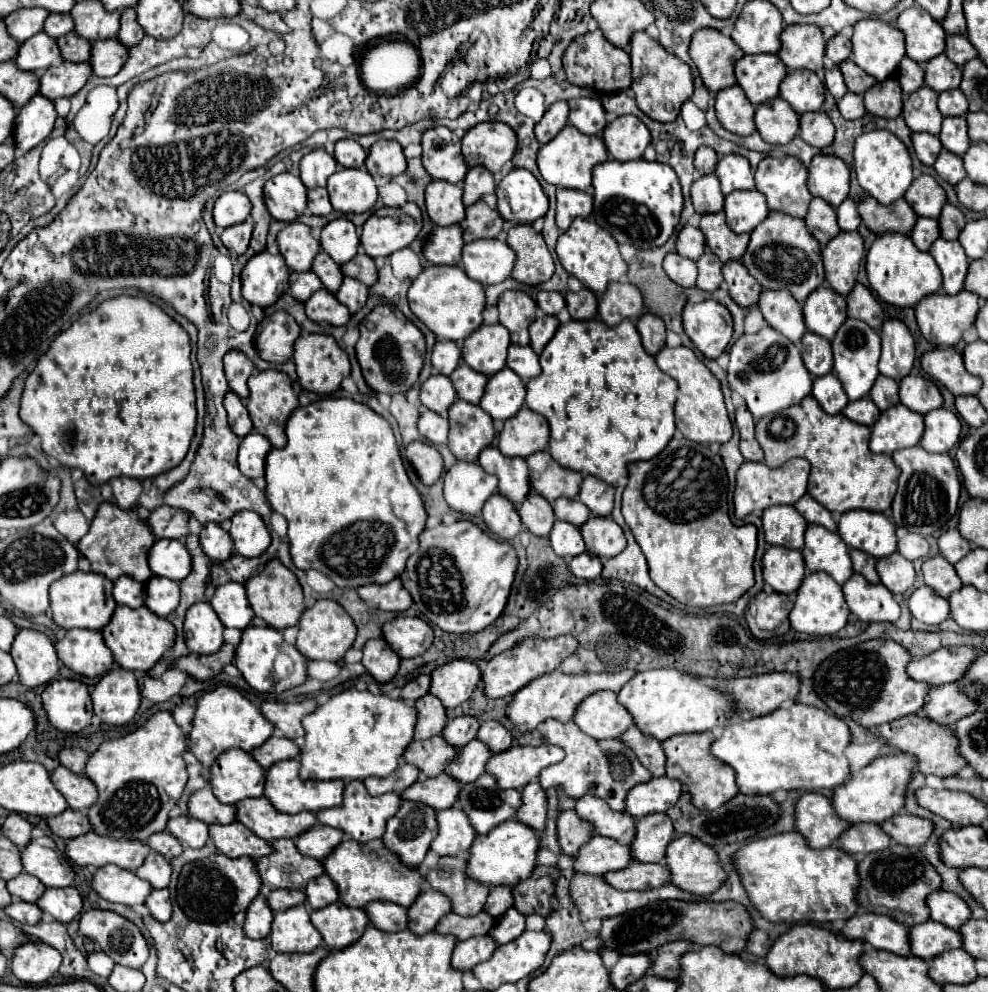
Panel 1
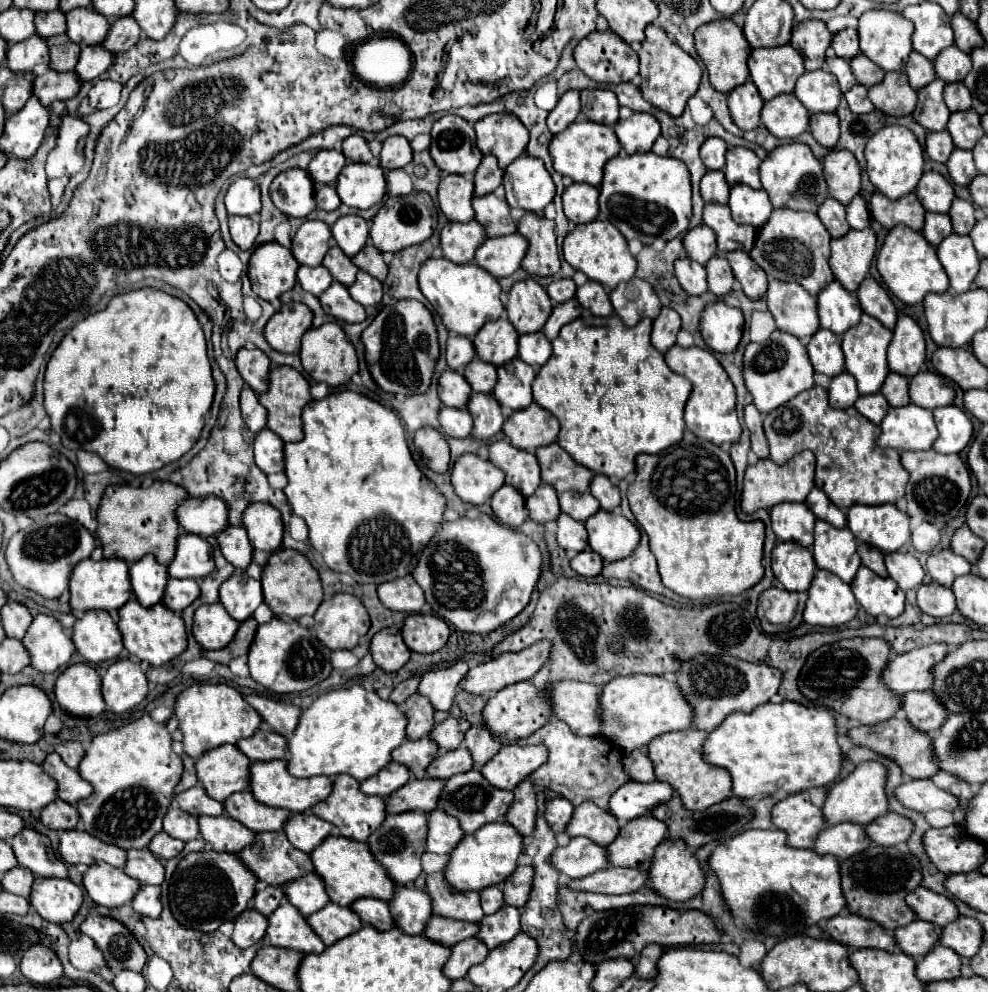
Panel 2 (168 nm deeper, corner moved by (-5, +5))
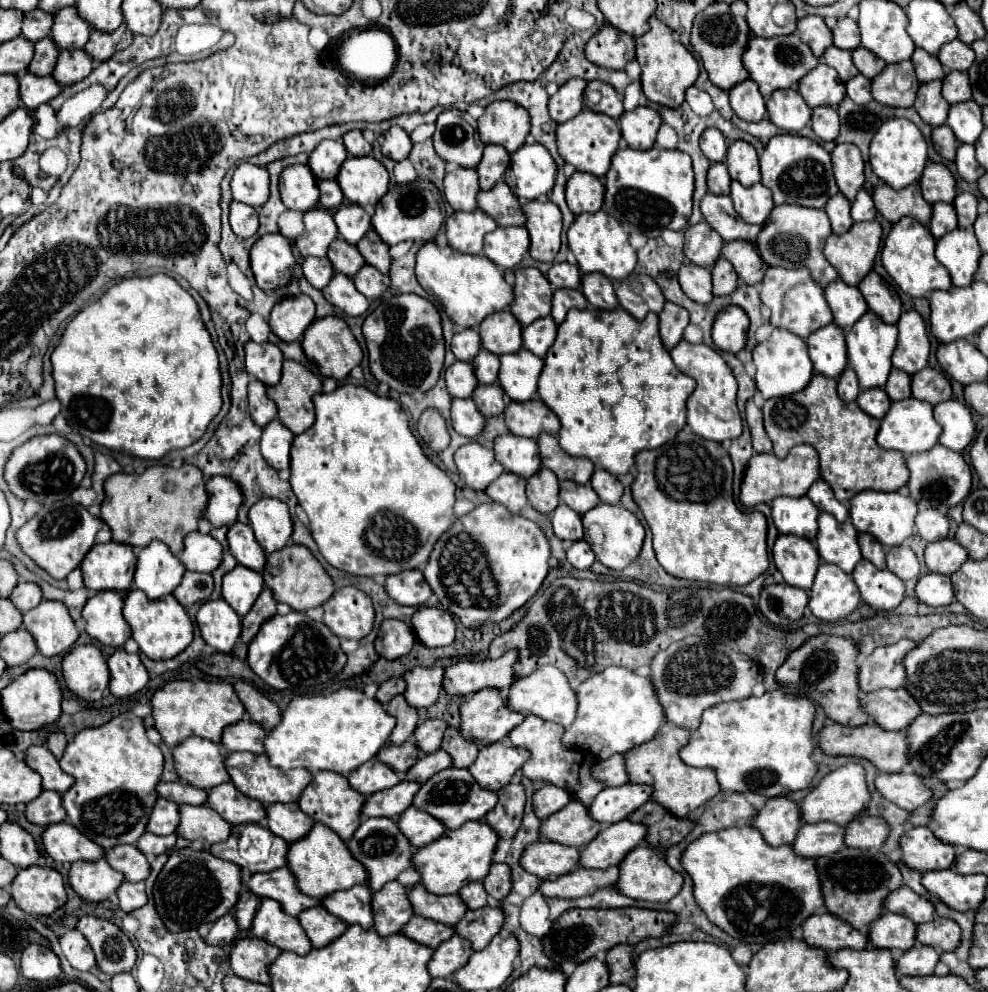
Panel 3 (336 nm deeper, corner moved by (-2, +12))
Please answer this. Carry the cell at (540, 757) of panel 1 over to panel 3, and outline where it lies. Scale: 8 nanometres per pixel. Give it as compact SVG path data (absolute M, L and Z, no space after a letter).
M500 741L482 747L476 761L468 767L468 771L482 789L498 791L510 783L512 775L524 765L526 759L526 749Z

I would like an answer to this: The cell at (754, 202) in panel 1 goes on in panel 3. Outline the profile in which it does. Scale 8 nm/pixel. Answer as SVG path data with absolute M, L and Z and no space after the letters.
M732 181L732 201L736 213L746 221L754 225L764 225L774 201L772 201L772 191L764 187L762 183L756 183L754 187L742 187L738 181Z

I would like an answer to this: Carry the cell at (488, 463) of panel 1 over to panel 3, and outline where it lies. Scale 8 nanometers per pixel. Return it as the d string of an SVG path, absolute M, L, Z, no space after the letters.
M506 433L494 441L494 453L508 471L524 479L530 479L540 469L540 453L534 439Z

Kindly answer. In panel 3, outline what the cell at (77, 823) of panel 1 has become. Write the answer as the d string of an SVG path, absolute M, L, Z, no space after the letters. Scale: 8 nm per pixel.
M42 791L34 801L26 805L26 819L40 827L64 821L66 811L62 807L62 795L56 791Z

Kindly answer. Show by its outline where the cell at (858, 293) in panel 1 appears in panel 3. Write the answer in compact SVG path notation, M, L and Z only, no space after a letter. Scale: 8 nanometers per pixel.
M870 271L862 283L858 285L862 291L868 307L884 321L884 323L896 323L902 313L902 303L898 293L882 281L882 277L874 271Z

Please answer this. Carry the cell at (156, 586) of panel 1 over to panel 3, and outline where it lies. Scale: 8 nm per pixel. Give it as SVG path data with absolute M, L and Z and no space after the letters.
M186 571L182 583L174 589L172 595L184 607L192 607L198 601L208 601L212 589L214 589L214 581L212 581L210 573L192 573L192 571Z

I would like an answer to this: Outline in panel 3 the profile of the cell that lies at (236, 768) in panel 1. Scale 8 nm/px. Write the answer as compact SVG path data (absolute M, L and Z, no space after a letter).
M188 737L172 749L172 757L180 781L198 789L208 791L224 781L230 781L224 767L224 755L218 745L208 739Z

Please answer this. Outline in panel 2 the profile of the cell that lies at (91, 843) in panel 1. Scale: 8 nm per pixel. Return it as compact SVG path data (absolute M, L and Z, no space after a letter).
M69 830L63 832L61 844L59 844L59 856L67 864L95 864L99 860L123 868L123 860L127 860L127 852L121 848L115 848L111 844L103 844L99 838L83 832L83 830Z

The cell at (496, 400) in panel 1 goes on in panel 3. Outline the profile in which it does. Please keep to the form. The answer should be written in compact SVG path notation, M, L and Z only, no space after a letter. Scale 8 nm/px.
M520 349L512 355L500 357L500 385L504 393L512 401L528 401L538 391L538 377L542 373L544 361L530 353L528 349Z

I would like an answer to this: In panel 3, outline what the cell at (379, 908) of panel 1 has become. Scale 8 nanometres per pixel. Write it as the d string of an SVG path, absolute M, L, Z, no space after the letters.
M356 885L344 891L330 893L326 899L320 899L320 905L328 909L334 917L340 917L344 923L358 923L364 929L372 929L372 907L370 907L370 889L366 885Z

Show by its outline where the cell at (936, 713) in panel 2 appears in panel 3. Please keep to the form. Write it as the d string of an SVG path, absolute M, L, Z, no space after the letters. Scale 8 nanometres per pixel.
M880 689L860 697L862 711L872 717L876 725L888 731L904 731L914 717L918 717L920 707L904 689Z

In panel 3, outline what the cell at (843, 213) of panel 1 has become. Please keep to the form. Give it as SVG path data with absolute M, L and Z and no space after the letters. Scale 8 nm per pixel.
M860 189L856 201L852 203L852 219L854 221L872 221L876 217L876 205L874 205L874 199L864 191Z

